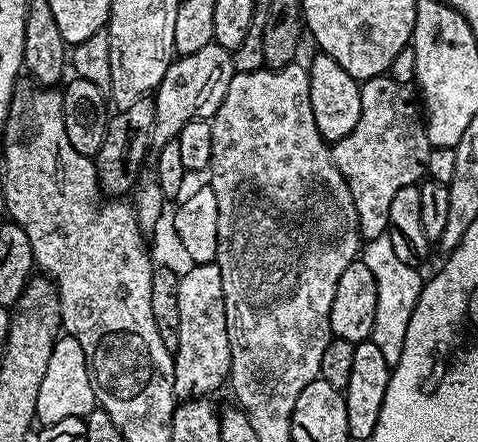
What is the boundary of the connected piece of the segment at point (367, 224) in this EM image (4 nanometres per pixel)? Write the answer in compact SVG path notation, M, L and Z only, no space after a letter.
M390 74L378 75L372 79L362 80L359 89L359 92L361 93L361 117L357 119L357 129L353 129L353 133L349 133L344 139L338 139L338 141L336 141L331 147L333 161L337 165L341 177L345 177L345 181L349 185L349 193L353 193L353 205L357 209L359 234L367 241L381 237L386 232L387 222L389 221L389 205L393 202L393 196L397 194L397 189L405 189L405 185L416 185L427 175L427 162L429 161L429 153L431 152L432 145L427 136L427 128L425 126L424 116L421 114L420 104L417 102L413 91L413 96L411 96L411 91L412 88L408 86L408 84L399 83L397 80L392 79Z

